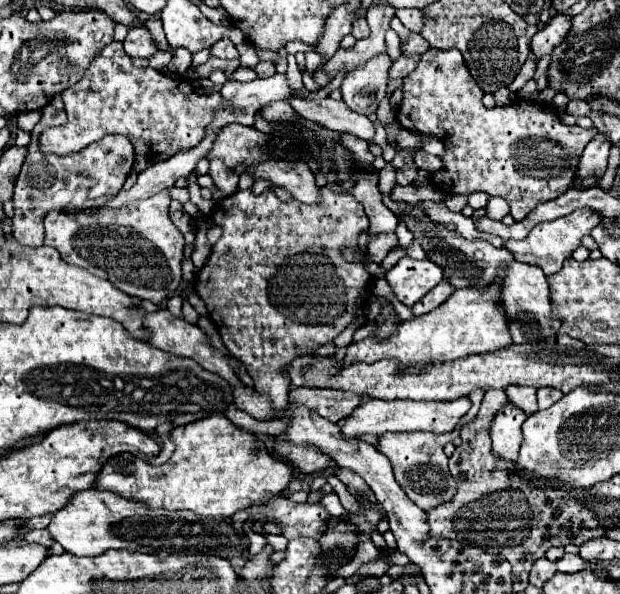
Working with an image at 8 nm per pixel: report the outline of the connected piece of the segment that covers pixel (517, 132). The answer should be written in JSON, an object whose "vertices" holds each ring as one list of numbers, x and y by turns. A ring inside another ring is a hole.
{"vertices":[[433,48,425,52,419,60,419,66,407,78,403,78,401,90,403,100,397,110,397,122,405,130,423,136,437,136,445,146,445,152,439,156,443,166,441,170,431,174,431,182,447,194,469,196,473,192,485,192,489,196,501,196,511,206,511,216,515,218,515,222,523,220,539,202,555,200,559,198,559,194,571,188,581,152,597,134,595,128,585,130,579,126,567,126,553,110,537,106,529,100,515,100,507,106,497,106,491,110,485,108,481,102,483,90,471,78,459,50]]}

